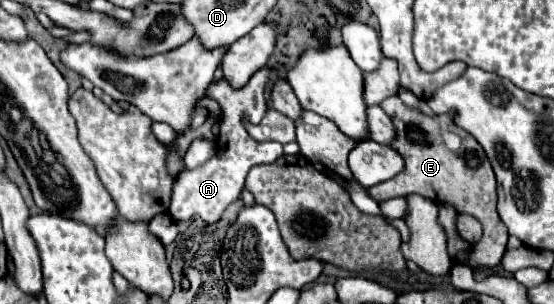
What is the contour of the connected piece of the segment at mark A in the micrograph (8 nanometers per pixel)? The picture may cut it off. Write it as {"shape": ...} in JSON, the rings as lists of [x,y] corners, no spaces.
{"shape":[[[261,68],[257,70],[257,74],[253,74],[249,84],[241,90],[233,90],[225,80],[213,82],[209,86],[207,96],[217,100],[223,108],[223,118],[219,122],[221,132],[217,138],[217,154],[211,160],[207,160],[203,166],[191,172],[181,172],[177,176],[173,198],[171,198],[171,208],[169,208],[169,214],[173,220],[189,220],[191,216],[199,216],[207,224],[217,222],[223,210],[239,198],[249,168],[257,164],[271,164],[283,156],[281,144],[261,144],[253,140],[249,132],[245,130],[245,120],[251,124],[259,124],[267,110],[267,100],[263,94],[267,80],[269,80],[269,70]]]}

